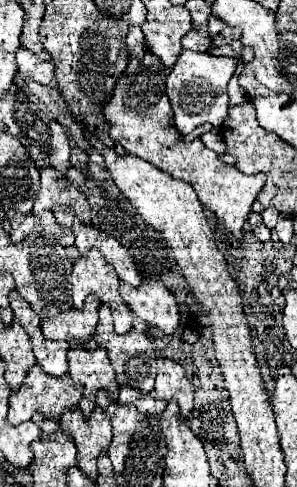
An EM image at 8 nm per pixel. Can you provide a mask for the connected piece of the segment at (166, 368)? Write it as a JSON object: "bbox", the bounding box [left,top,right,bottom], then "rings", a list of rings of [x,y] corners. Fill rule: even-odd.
{"bbox":[152,359,194,419],"rings":[[[160,359],[158,361],[158,375],[156,375],[156,387],[152,391],[154,399],[162,401],[176,401],[180,405],[180,415],[186,419],[194,405],[194,389],[192,383],[186,379],[184,369],[174,363],[172,359]]]}

